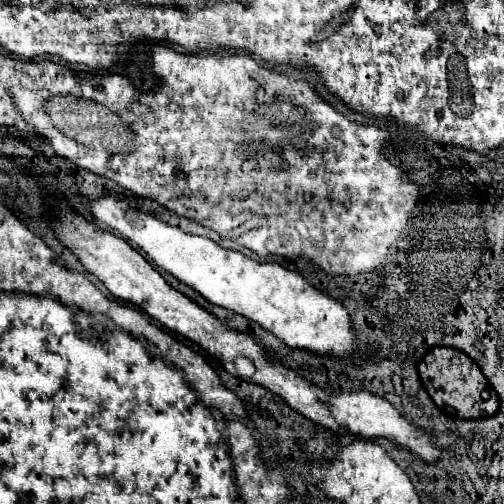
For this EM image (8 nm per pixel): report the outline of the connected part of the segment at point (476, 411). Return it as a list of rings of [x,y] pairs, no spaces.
[[[444,346],[432,348],[418,364],[418,372],[434,404],[444,412],[452,412],[456,418],[478,420],[494,416],[500,410],[500,398],[484,378],[482,370],[476,366],[476,362],[472,362],[472,358],[468,358],[468,354],[456,348],[444,348]]]

